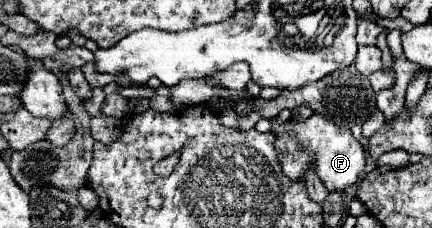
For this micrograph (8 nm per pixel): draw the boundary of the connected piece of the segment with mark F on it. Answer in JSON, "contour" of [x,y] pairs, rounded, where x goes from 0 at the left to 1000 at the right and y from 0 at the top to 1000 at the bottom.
{"contour":[[[722,500],[708,535],[662,535],[662,553],[634,588],[639,588],[639,649],[648,658],[653,746],[671,789],[704,781],[713,719],[727,711],[736,728],[736,772],[745,781],[759,833],[796,833],[824,807],[847,737],[843,640],[815,596],[806,561],[778,553],[773,535],[755,526],[745,500]]]}

